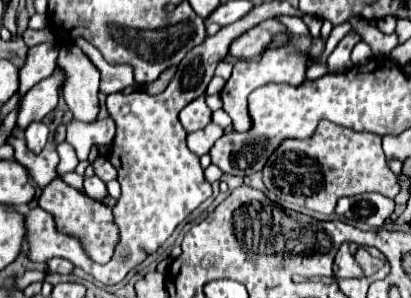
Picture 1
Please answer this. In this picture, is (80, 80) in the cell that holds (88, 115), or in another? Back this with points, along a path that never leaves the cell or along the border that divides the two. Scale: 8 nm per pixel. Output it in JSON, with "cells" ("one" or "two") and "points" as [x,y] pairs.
{"cells":"one","points":[[85,98]]}

